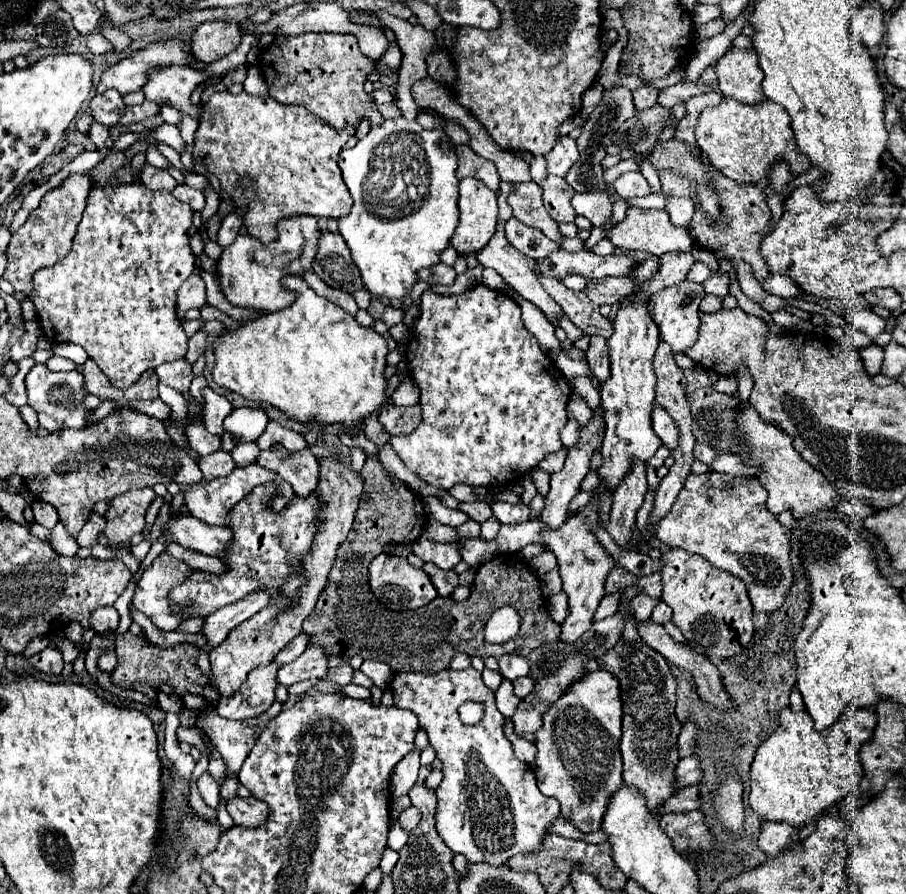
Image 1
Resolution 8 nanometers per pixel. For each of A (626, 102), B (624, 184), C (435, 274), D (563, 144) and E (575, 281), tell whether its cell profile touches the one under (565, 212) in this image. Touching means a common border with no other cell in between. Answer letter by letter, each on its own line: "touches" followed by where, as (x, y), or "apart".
A: touches (569, 184)
B: apart
C: apart
D: touches (556, 175)
E: apart

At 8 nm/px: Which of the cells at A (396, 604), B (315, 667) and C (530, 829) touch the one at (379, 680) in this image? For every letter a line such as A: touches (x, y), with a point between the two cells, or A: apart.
A: apart
B: apart
C: touches (390, 681)

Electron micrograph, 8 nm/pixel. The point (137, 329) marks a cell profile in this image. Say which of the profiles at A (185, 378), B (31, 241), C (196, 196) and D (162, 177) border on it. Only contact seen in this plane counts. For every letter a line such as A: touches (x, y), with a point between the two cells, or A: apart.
A: touches (168, 362)
B: touches (71, 246)
C: touches (182, 201)
D: touches (153, 190)

